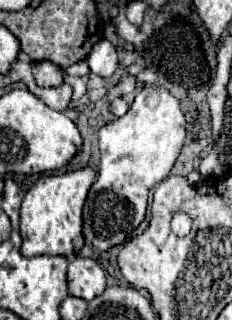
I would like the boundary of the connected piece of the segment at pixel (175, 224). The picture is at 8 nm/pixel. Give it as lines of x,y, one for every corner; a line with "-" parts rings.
184,210
176,212
174,218
172,218
172,232
182,238
182,236
186,236
190,232
190,228
192,228
192,218

